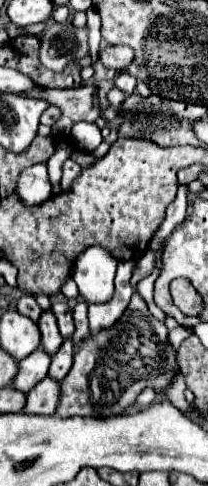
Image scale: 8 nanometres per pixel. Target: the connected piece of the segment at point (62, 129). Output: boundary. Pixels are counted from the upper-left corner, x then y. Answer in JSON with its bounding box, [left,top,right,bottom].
[26,85,100,135]

